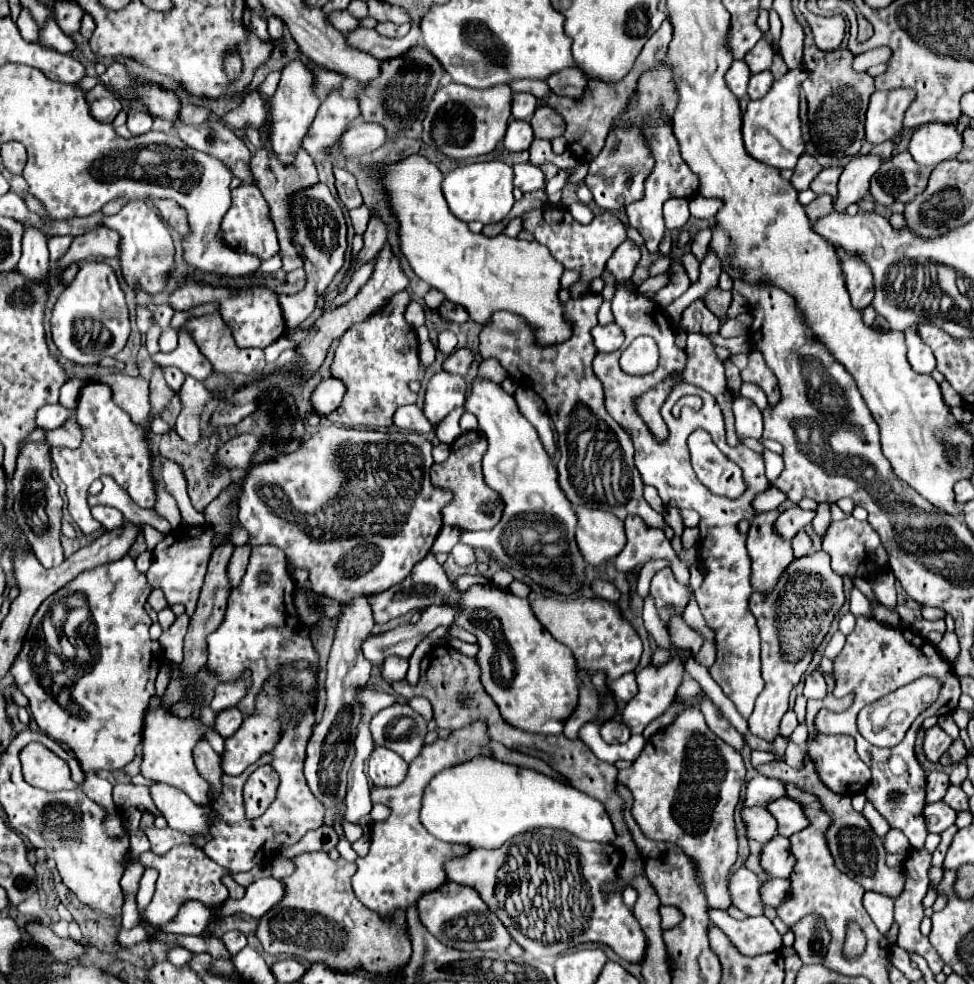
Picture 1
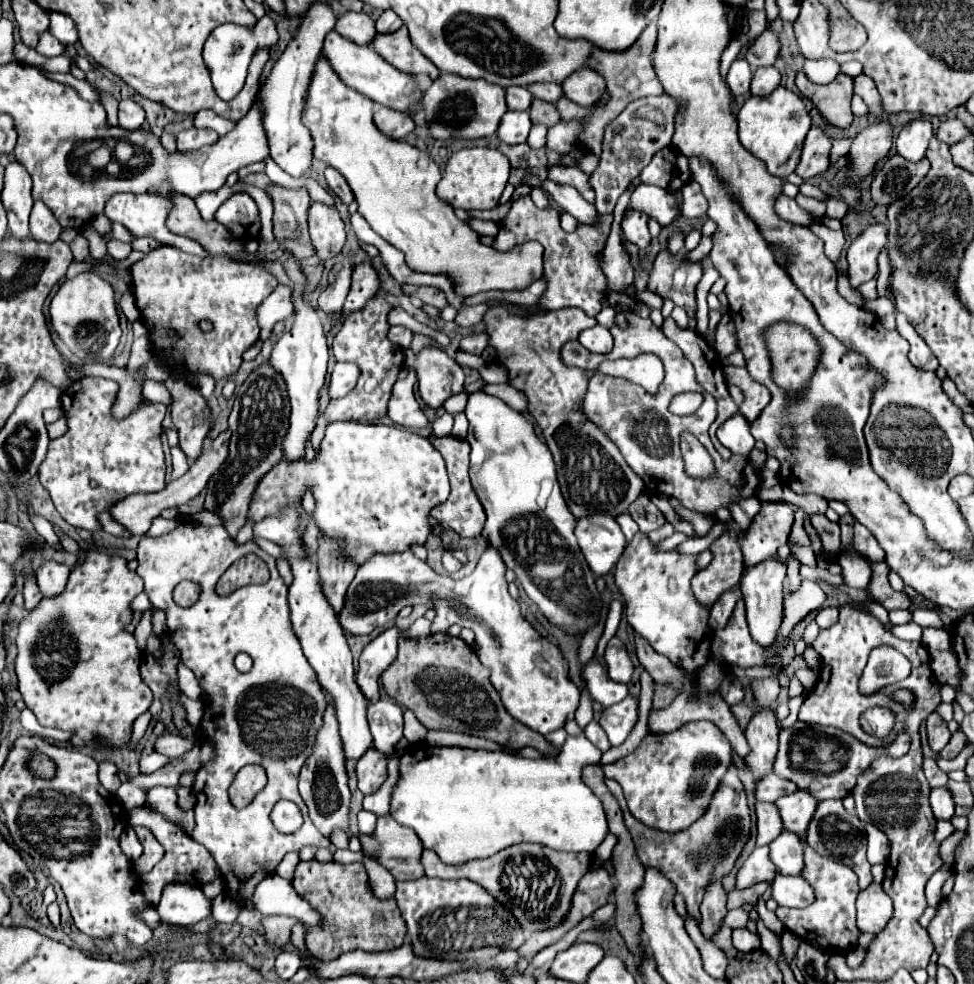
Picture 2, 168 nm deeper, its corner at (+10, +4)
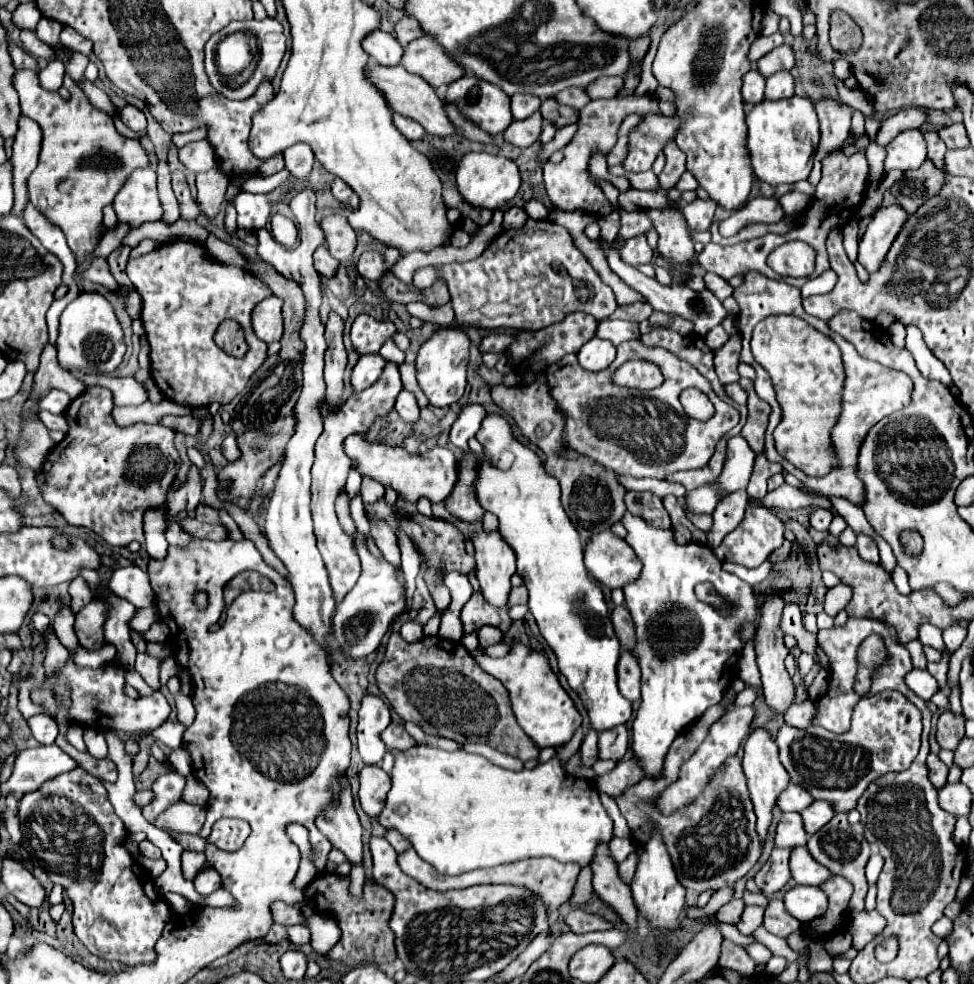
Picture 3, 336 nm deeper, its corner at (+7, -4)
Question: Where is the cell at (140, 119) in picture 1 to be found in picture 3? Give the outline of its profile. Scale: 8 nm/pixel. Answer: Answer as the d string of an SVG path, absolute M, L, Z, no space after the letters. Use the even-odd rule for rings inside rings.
M126 105L122 111L120 111L120 119L124 125L128 125L132 131L144 131L146 129L146 117L144 113L134 107L134 105Z

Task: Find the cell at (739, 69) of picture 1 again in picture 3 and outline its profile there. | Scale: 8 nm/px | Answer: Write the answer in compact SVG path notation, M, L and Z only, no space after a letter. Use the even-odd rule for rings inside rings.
M748 71L744 77L742 77L744 85L742 85L742 97L744 97L744 103L760 103L764 99L764 85L766 85L766 79L756 71Z

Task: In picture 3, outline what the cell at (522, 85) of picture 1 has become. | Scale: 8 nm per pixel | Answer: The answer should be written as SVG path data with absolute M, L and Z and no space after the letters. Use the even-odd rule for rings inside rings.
M568 87L566 91L560 91L558 95L554 95L554 99L560 103L560 105L568 105L568 107L574 107L574 109L582 109L590 97L584 93L584 89L580 87Z

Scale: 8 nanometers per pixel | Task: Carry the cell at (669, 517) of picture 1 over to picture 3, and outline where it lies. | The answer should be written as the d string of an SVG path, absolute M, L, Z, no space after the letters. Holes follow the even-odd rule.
M685 502L683 503L683 509L687 517L694 524L695 527L697 527L698 529L704 532L708 532L710 530L713 524L713 519L711 515L693 514L687 509Z

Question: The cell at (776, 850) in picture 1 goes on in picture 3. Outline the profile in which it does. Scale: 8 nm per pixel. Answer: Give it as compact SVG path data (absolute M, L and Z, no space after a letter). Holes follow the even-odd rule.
M806 845L792 849L790 873L792 873L792 879L800 885L818 885L818 883L826 881L828 875L832 875L830 871L826 871L826 867L822 867L820 863L814 861L814 857L808 853Z

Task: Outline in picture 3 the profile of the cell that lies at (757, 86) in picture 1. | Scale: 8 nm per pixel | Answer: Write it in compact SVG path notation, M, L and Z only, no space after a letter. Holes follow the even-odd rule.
M786 71L774 73L766 79L766 91L764 91L766 99L776 101L776 99L792 97L792 95L794 95L794 79L790 73L786 73Z

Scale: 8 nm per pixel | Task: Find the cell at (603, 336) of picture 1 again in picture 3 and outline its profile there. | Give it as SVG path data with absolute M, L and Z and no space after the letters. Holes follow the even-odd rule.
M600 337L590 339L578 351L580 365L590 371L602 371L602 369L610 367L614 357L616 357L616 347L610 341L600 339Z

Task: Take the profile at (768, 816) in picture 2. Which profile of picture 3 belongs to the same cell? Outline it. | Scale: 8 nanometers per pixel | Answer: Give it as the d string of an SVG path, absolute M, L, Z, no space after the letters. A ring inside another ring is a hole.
M782 813L776 825L774 847L796 847L806 843L806 831L798 813Z

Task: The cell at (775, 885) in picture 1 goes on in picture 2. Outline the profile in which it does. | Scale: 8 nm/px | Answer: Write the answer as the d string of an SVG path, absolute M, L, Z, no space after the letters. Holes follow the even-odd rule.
M777 875L771 883L773 899L783 907L803 909L815 901L813 887L803 877L785 877Z

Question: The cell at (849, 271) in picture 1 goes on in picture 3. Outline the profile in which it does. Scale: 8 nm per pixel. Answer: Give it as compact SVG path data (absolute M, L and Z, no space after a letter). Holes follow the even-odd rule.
M890 205L874 213L872 221L866 227L864 237L860 239L860 249L858 249L858 261L868 273L874 273L882 267L882 261L892 241L896 239L906 219L908 213L900 205Z

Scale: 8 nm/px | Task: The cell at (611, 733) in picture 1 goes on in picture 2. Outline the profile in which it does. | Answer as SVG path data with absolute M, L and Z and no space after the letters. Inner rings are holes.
M591 721L585 729L583 729L583 733L585 733L585 737L599 749L599 751L607 751L611 745L609 745L609 741L607 741L607 735L605 735L605 731L599 727L599 723L597 721Z

